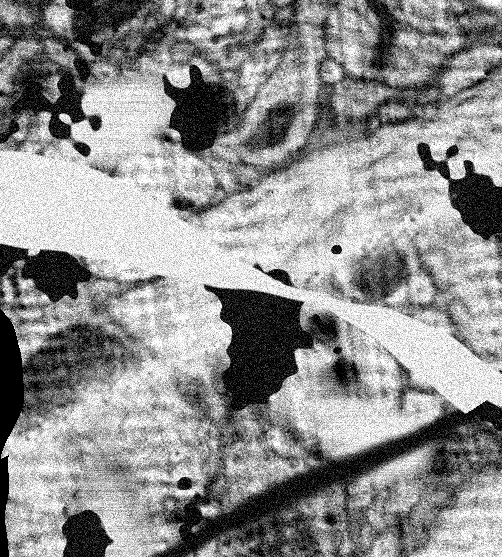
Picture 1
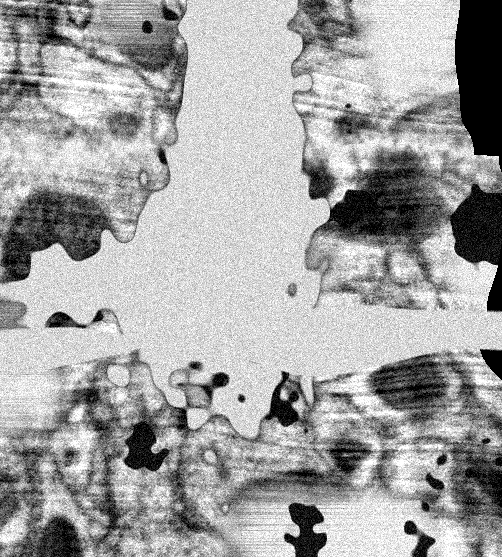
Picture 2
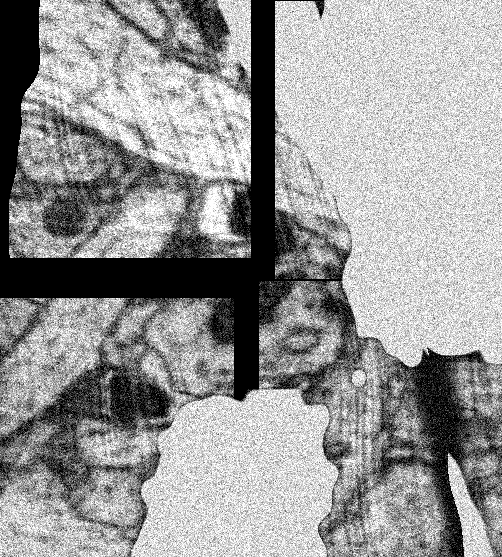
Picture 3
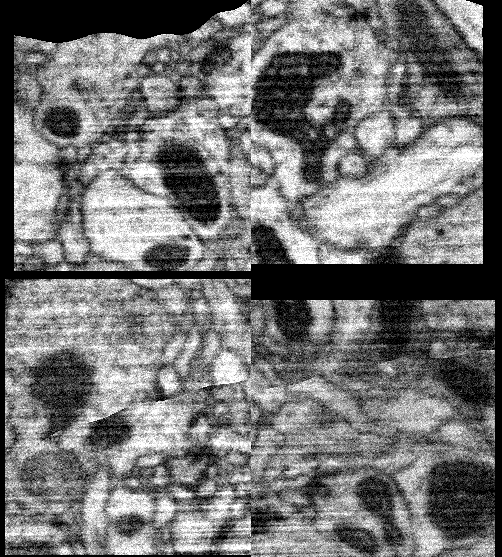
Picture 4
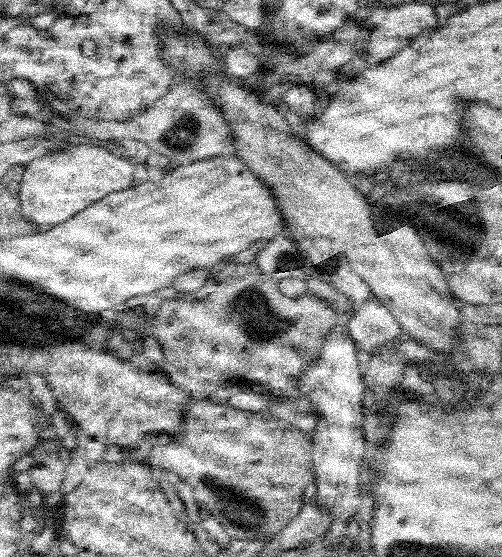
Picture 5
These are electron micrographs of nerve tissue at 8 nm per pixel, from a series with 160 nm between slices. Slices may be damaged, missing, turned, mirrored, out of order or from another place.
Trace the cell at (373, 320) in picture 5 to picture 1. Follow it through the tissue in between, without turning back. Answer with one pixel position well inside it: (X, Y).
(425, 410)

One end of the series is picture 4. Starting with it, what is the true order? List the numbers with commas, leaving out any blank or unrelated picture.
4, 2, 3, 1, 5

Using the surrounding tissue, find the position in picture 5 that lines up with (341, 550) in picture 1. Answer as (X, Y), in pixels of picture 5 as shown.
(320, 538)

